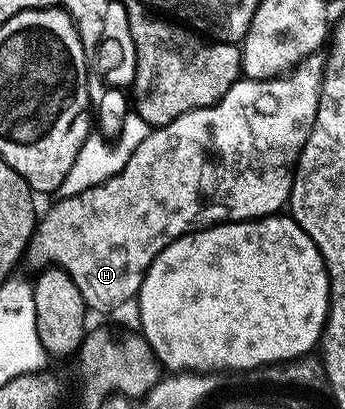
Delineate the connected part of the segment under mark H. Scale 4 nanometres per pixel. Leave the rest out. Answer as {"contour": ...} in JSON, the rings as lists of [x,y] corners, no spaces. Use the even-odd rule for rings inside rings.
{"contour":[[[308,56],[291,74],[275,80],[241,78],[212,107],[195,108],[168,125],[153,127],[146,142],[130,154],[130,162],[114,178],[80,196],[57,199],[56,205],[39,217],[26,249],[26,264],[28,260],[35,270],[51,265],[70,274],[89,309],[116,308],[139,293],[154,258],[178,237],[221,222],[277,215],[292,195],[292,174],[318,114],[321,75],[321,57]]]}

